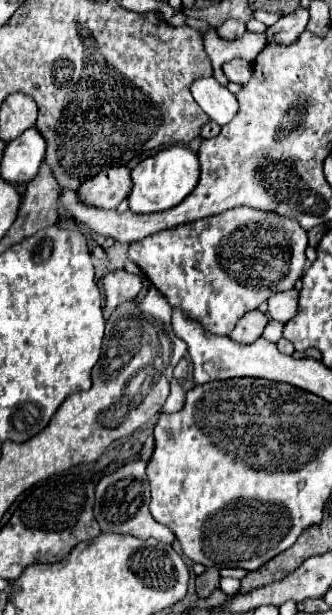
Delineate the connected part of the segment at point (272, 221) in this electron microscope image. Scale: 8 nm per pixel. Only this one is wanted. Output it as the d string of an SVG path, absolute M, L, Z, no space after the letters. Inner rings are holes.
M232 208L228 212L180 224L168 232L158 232L128 246L128 258L148 276L148 280L166 296L172 308L180 306L208 332L230 334L236 320L248 310L258 308L272 294L292 290L306 268L304 250L308 246L306 230L294 220L260 212L252 208Z

